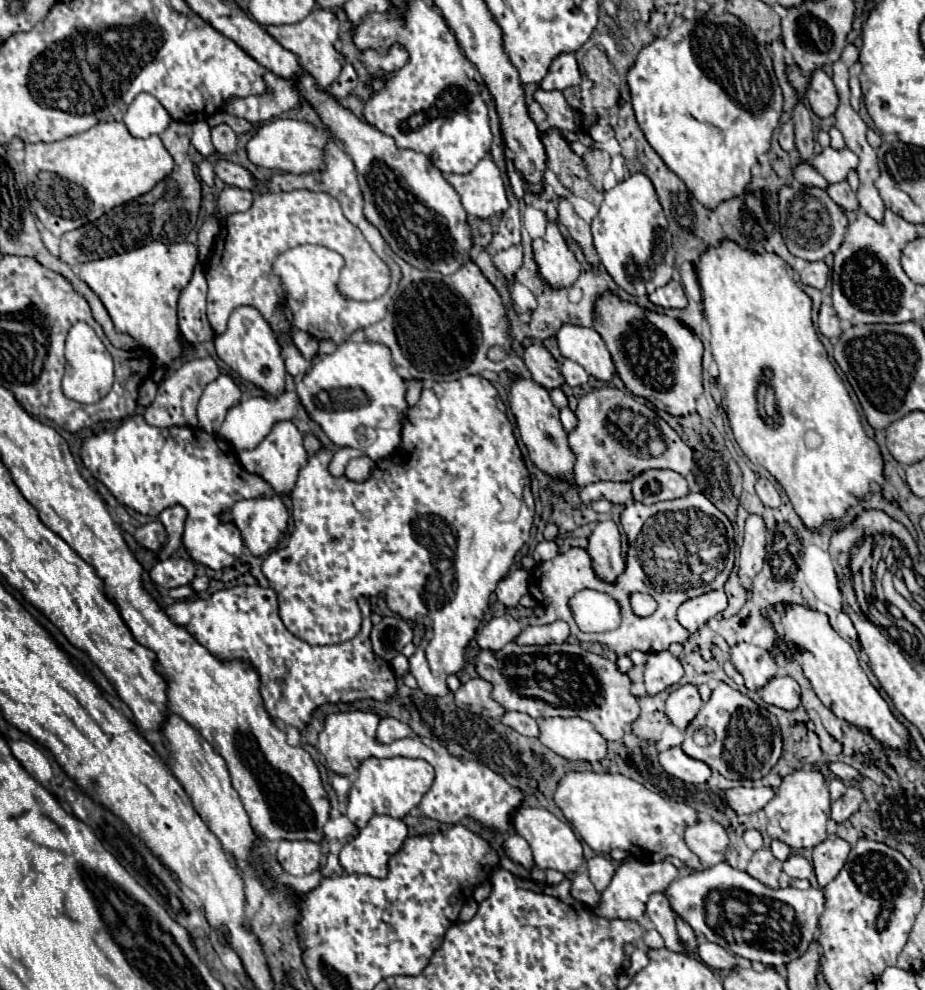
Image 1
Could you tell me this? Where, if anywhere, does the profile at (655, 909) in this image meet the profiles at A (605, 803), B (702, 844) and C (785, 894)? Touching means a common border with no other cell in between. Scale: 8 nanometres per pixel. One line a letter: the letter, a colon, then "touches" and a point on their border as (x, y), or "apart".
A: apart
B: apart
C: touches (669, 902)

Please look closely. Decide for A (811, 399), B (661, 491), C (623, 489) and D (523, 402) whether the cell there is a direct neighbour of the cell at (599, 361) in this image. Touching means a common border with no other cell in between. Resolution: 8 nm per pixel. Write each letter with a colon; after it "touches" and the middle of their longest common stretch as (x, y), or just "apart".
A: apart
B: apart
C: apart
D: apart

